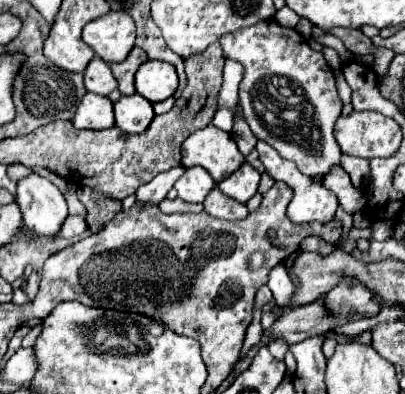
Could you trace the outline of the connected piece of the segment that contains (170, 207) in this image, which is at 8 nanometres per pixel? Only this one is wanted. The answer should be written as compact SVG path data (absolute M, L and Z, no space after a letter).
M164 200L160 204L162 212L168 212L168 214L174 214L174 212L202 212L202 204L188 204L184 200Z

